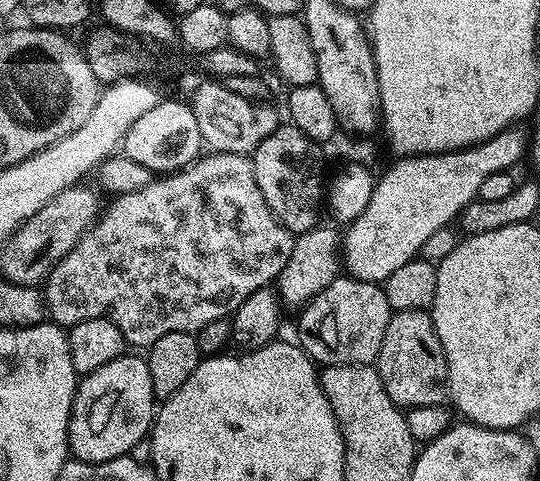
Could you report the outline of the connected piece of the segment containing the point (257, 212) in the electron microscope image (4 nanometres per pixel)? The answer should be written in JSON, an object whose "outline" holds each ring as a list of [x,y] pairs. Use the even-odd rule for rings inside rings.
{"outline":[[[223,151],[203,154],[189,167],[163,174],[161,177],[154,177],[143,188],[124,192],[111,198],[110,201],[110,208],[97,216],[93,226],[82,235],[78,243],[65,256],[50,267],[44,279],[44,302],[49,318],[63,329],[74,327],[85,319],[100,319],[112,313],[113,321],[120,329],[120,333],[124,333],[127,344],[134,349],[148,349],[153,343],[160,341],[164,333],[173,331],[196,333],[201,327],[208,325],[208,321],[233,316],[242,302],[252,293],[256,293],[256,289],[270,287],[277,280],[280,269],[284,269],[284,264],[288,261],[288,253],[292,253],[294,235],[287,231],[283,223],[272,213],[272,209],[268,209],[268,201],[264,201],[264,193],[260,193],[253,162],[244,155]]]}

